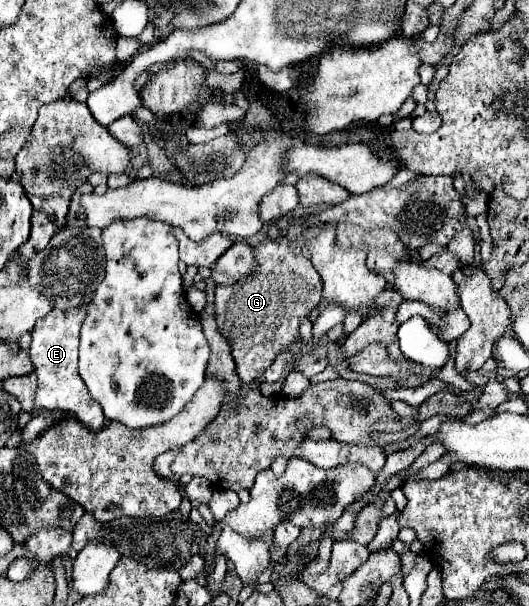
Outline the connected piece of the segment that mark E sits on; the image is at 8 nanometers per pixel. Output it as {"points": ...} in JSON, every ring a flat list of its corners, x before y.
{"points":[[79,305,67,311,53,309,47,317,39,319,31,331,33,341,29,347,31,361,35,365,35,373,39,377,37,397,35,397,35,409,61,409,73,413,81,423,85,423,89,429,97,431,105,425,105,415,101,405,89,395,83,379,77,371,77,349,79,349,79,329,83,325,83,319,87,315,87,305]]}

